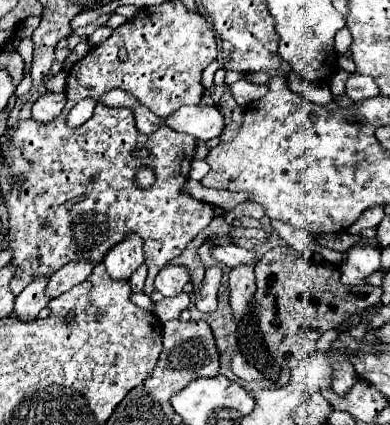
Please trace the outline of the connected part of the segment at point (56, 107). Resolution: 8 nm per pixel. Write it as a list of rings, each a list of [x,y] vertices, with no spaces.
[[[47,92],[33,104],[33,120],[51,122],[61,114],[63,106],[65,106],[65,94]]]

